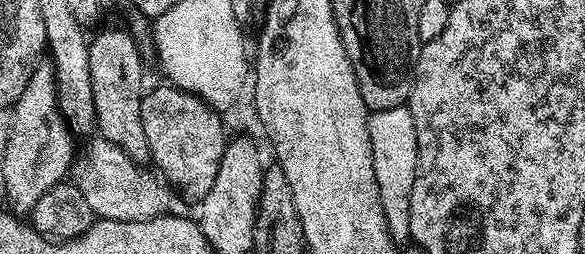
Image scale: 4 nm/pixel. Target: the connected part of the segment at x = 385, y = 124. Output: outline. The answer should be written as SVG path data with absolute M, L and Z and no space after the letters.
M402 106L392 108L391 110L379 110L378 112L370 112L369 114L369 133L371 134L371 154L375 162L375 178L379 182L379 198L383 202L383 214L387 218L387 226L390 232L394 234L408 234L411 230L411 186L415 186L415 178L417 177L417 127L411 118L408 107Z

